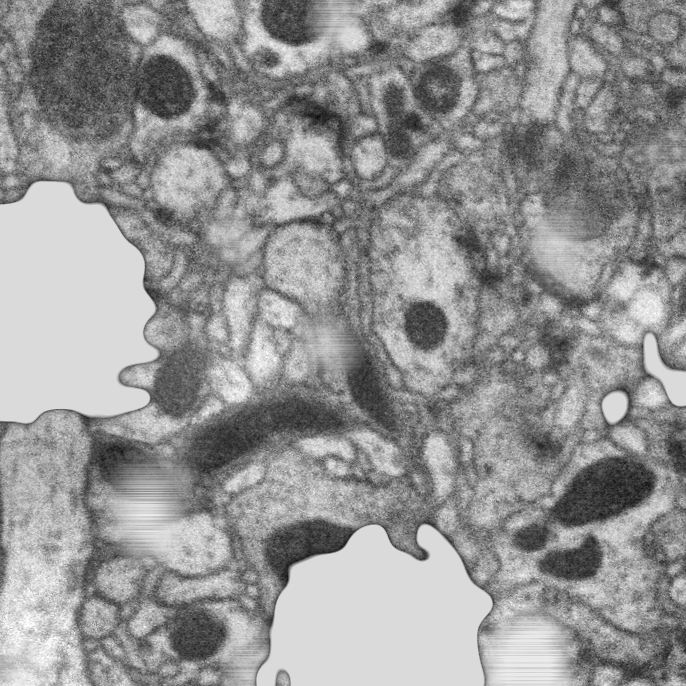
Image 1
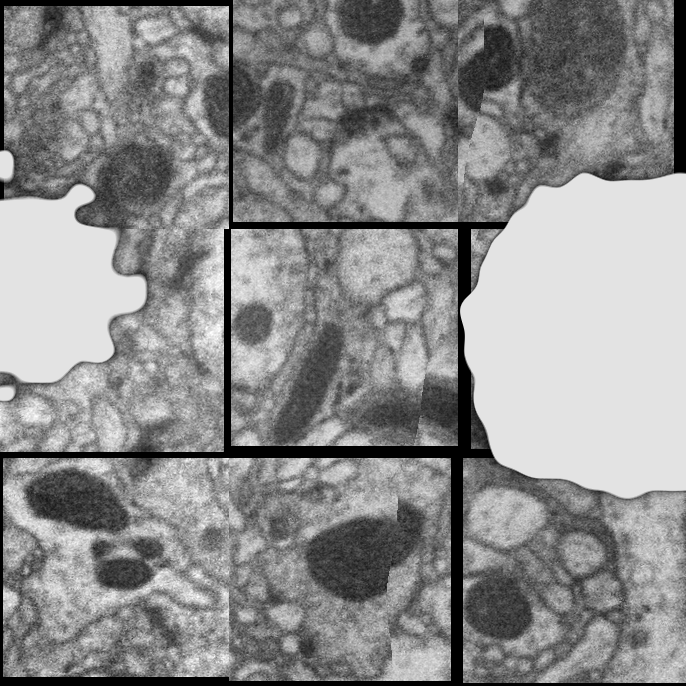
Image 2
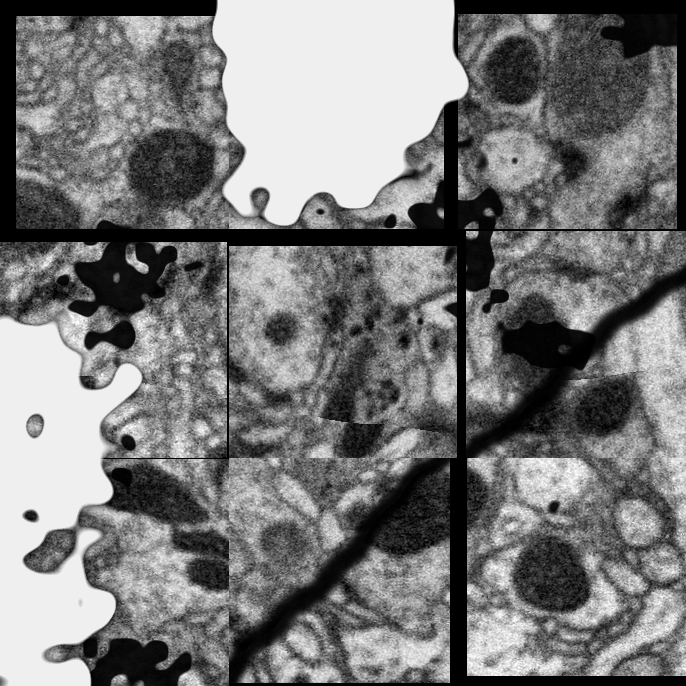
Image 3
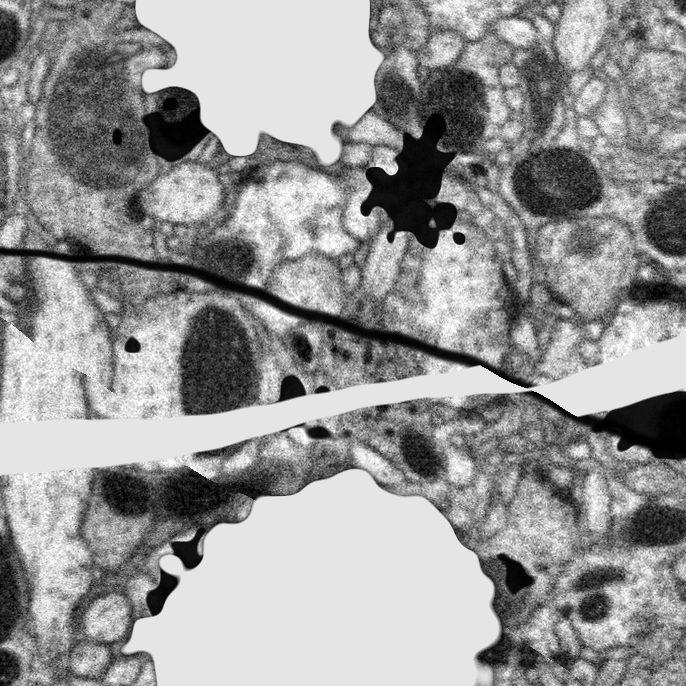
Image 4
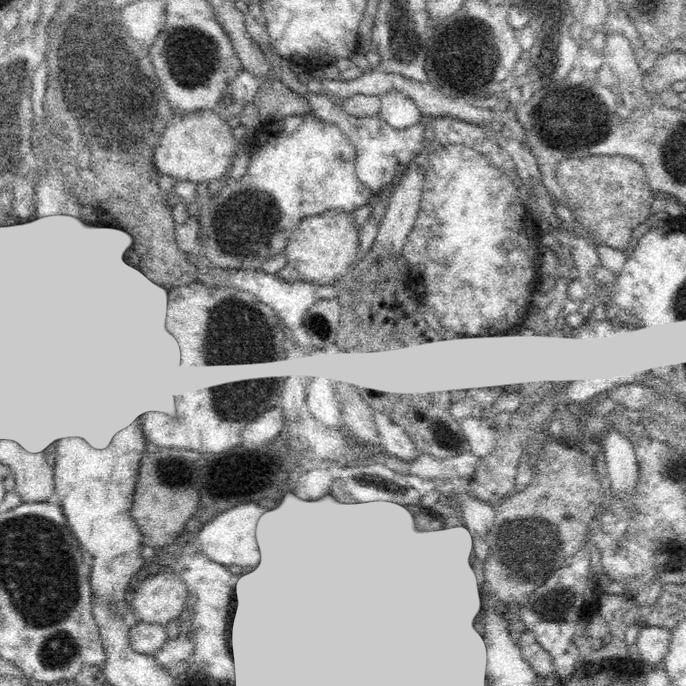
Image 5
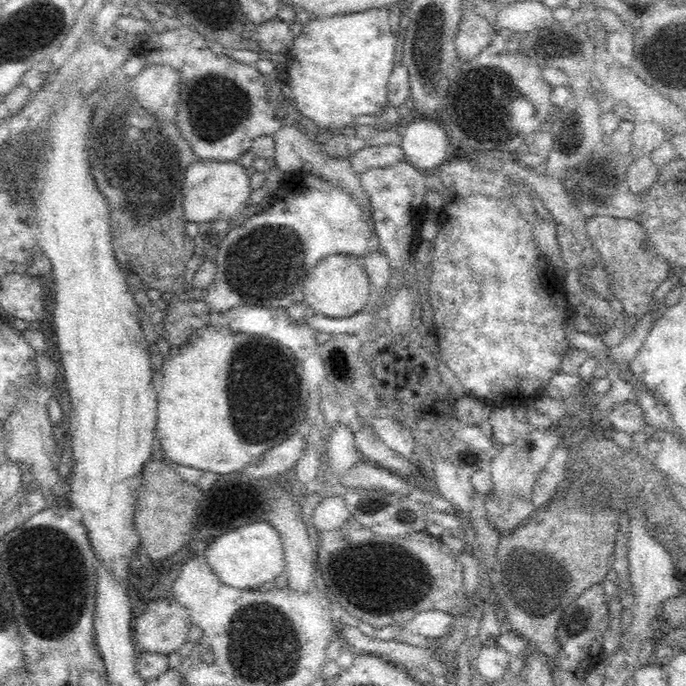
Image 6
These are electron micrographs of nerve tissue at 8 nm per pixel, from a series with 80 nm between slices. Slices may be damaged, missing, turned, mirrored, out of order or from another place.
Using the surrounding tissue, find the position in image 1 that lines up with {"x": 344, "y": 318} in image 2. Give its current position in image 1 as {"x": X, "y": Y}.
{"x": 334, "y": 320}

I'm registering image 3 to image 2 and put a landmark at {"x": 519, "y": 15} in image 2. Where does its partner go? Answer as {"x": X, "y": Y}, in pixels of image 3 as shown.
{"x": 541, "y": 29}

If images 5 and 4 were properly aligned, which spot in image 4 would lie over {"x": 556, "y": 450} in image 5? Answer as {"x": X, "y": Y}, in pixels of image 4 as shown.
{"x": 533, "y": 491}

